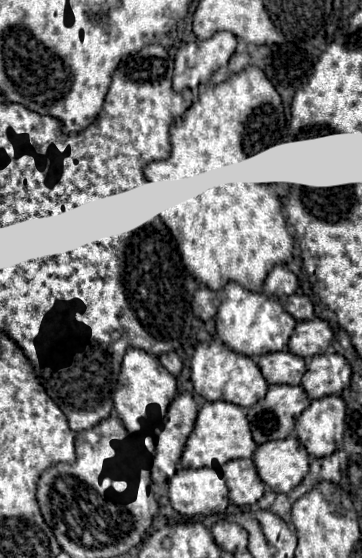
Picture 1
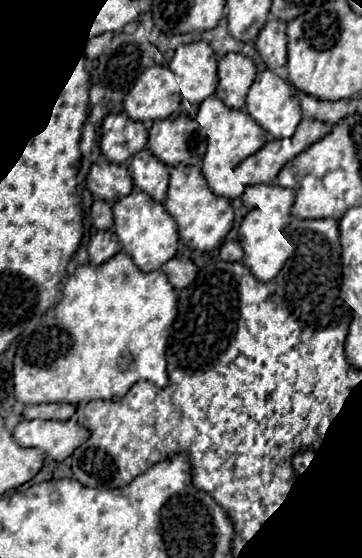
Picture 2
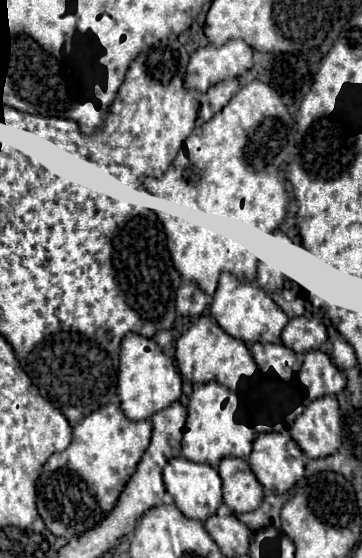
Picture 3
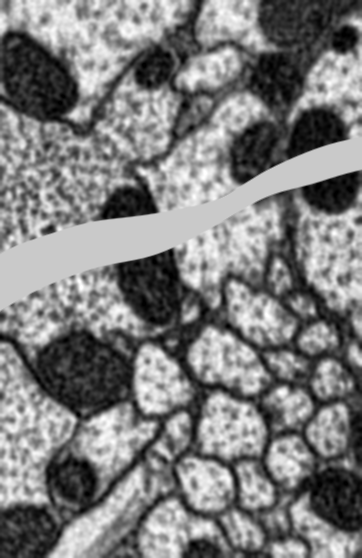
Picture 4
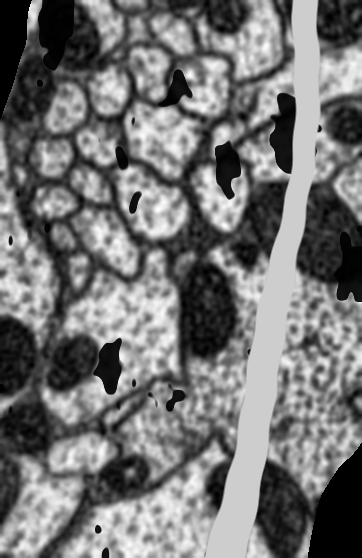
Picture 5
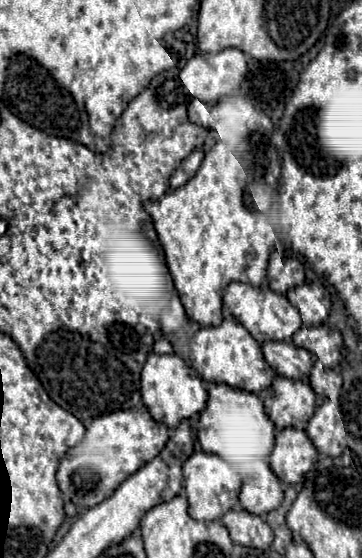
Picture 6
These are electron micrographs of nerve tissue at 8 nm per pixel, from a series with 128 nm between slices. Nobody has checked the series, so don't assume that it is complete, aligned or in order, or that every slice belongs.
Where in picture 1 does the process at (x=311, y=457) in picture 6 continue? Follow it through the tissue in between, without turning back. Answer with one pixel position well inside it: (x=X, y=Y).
(x=284, y=465)

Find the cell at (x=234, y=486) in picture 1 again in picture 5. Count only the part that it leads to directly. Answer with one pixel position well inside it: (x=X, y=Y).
(x=147, y=63)

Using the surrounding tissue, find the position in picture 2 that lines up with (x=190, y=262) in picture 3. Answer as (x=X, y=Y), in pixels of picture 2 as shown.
(x=166, y=300)

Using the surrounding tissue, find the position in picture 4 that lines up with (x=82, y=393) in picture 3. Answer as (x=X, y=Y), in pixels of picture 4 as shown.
(x=92, y=391)

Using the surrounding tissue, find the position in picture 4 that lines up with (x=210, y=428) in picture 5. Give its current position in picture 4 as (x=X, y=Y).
(x=91, y=134)

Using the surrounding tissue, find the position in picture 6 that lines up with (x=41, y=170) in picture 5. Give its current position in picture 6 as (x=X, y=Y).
(x=325, y=333)

